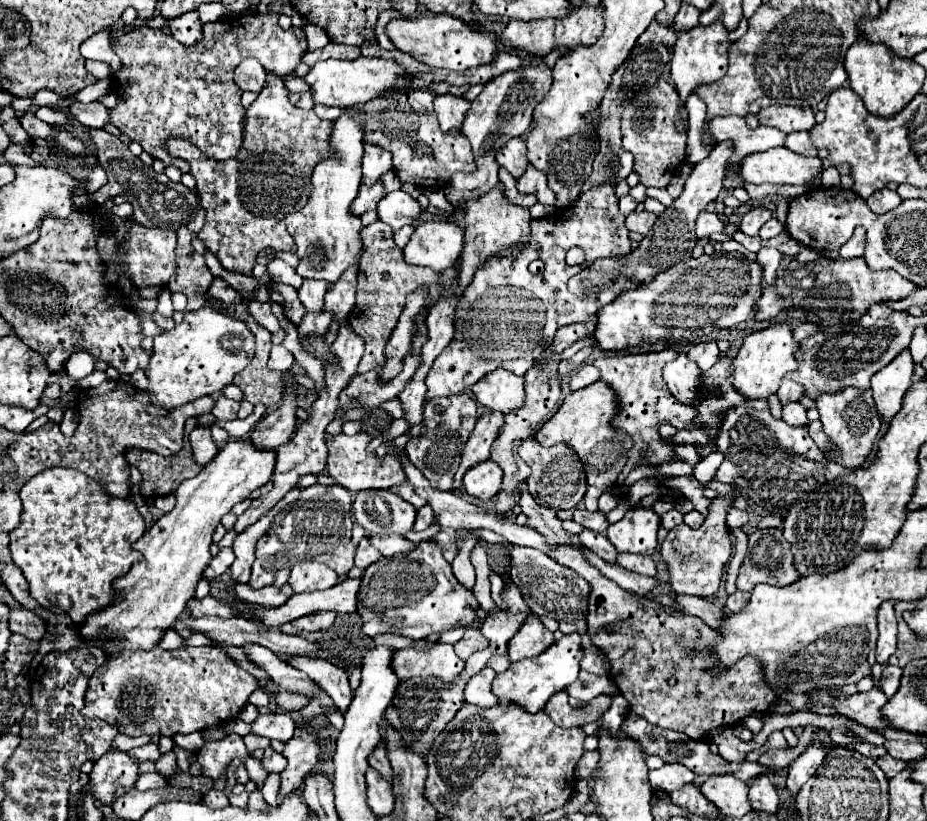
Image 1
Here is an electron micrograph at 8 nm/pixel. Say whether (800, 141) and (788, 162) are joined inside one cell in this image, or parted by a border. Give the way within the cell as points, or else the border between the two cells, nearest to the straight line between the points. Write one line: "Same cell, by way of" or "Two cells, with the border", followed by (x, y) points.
Two cells, with the border (785, 146), (788, 149), (790, 149), (790, 151), (799, 153), (800, 155), (805, 155), (808, 157), (818, 156)

